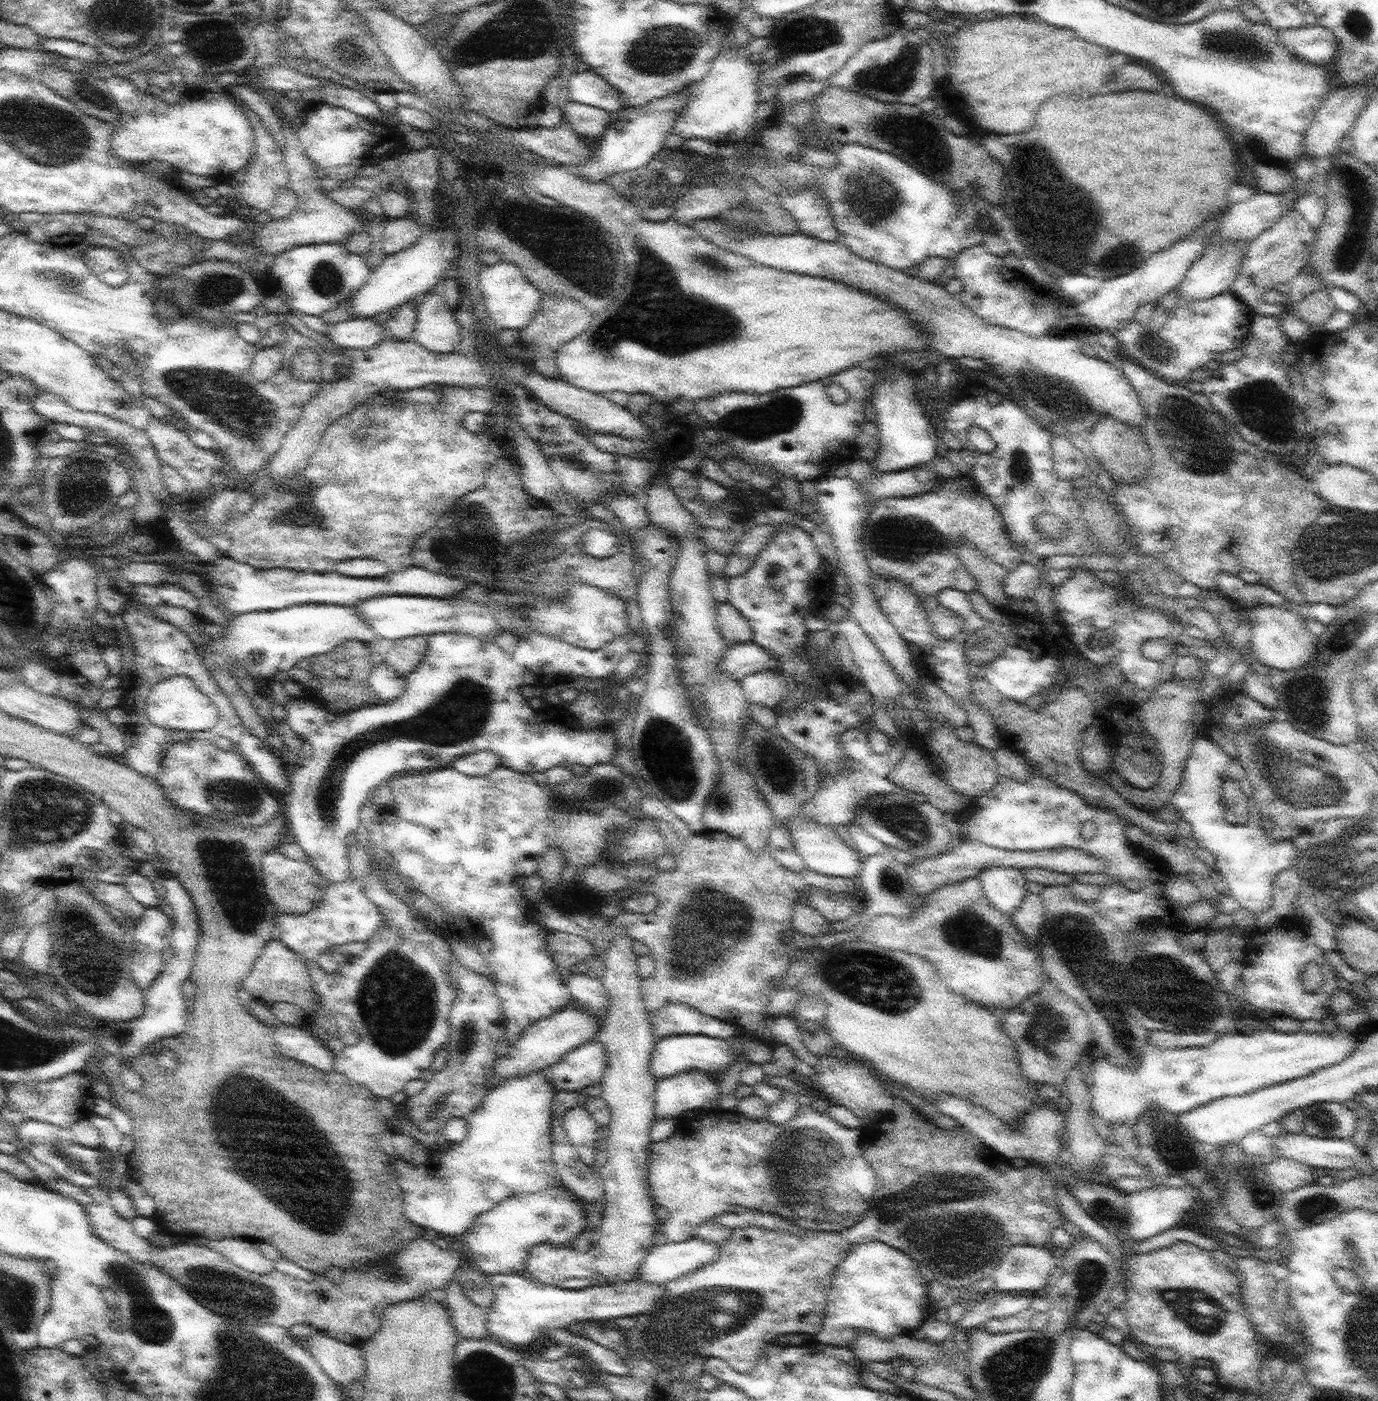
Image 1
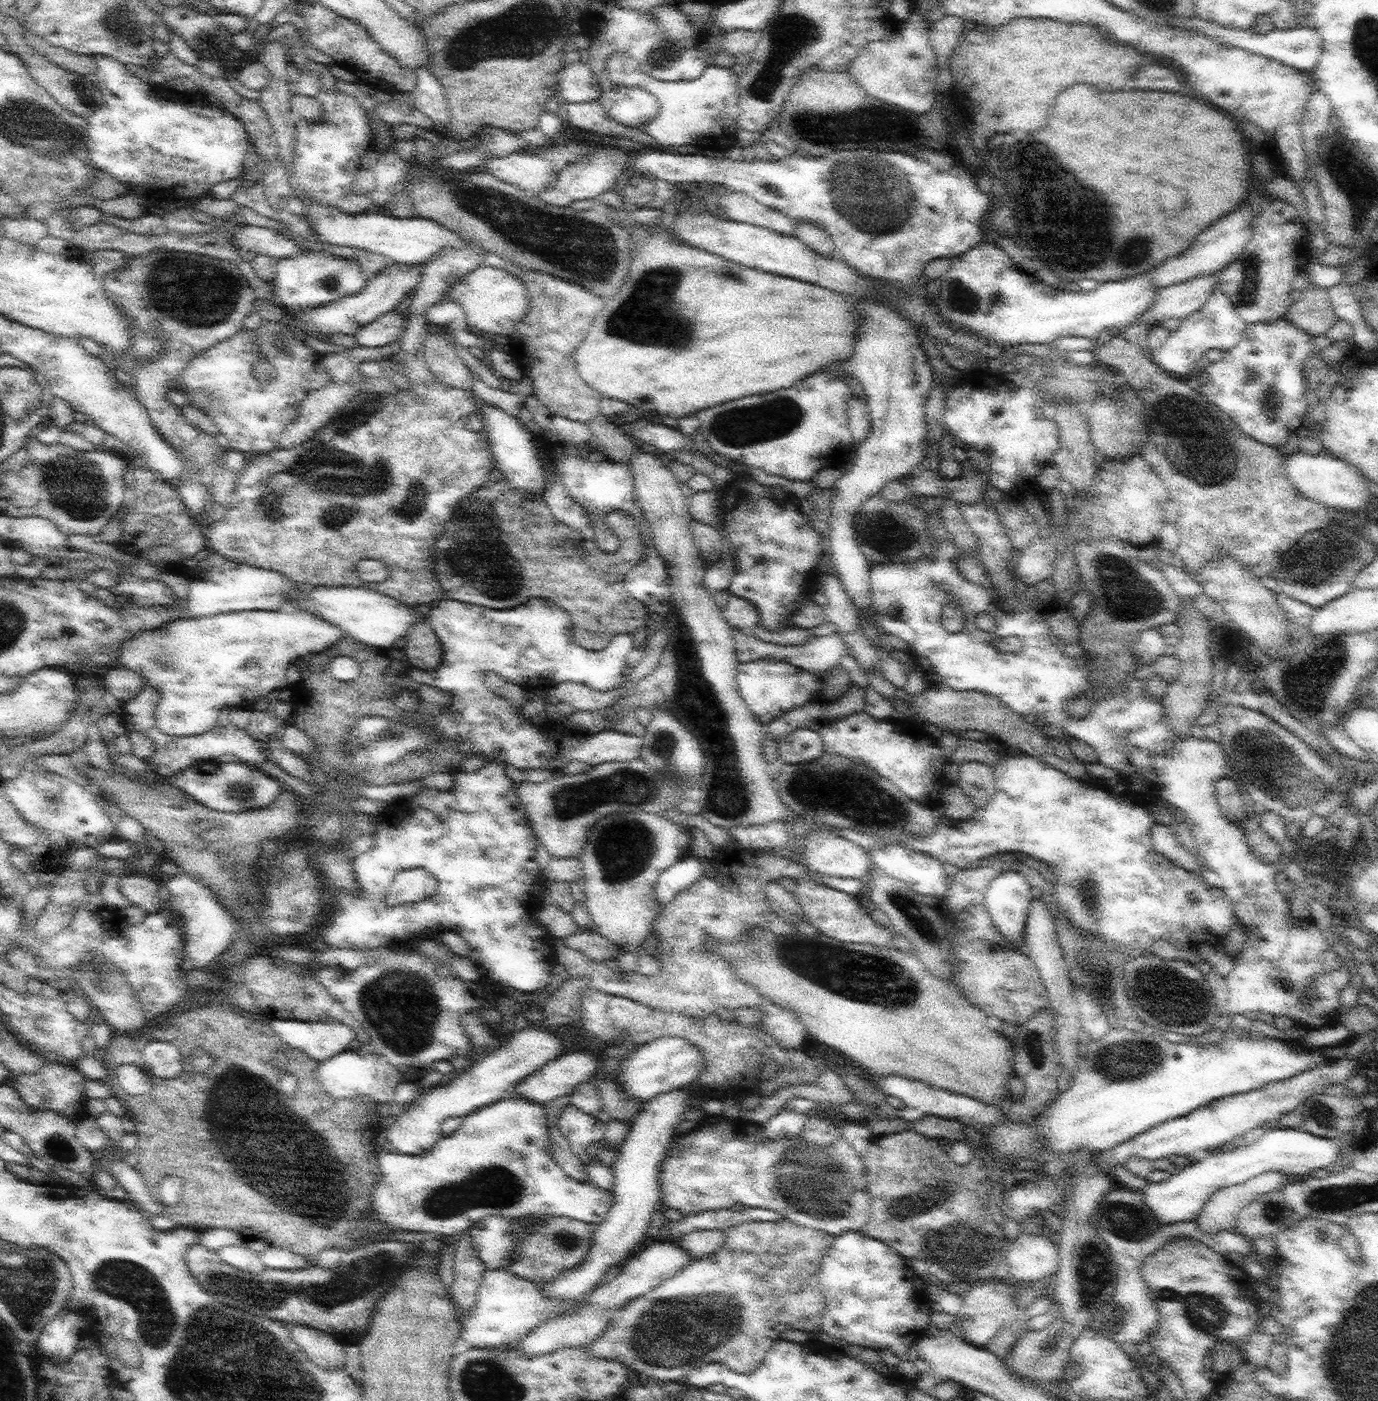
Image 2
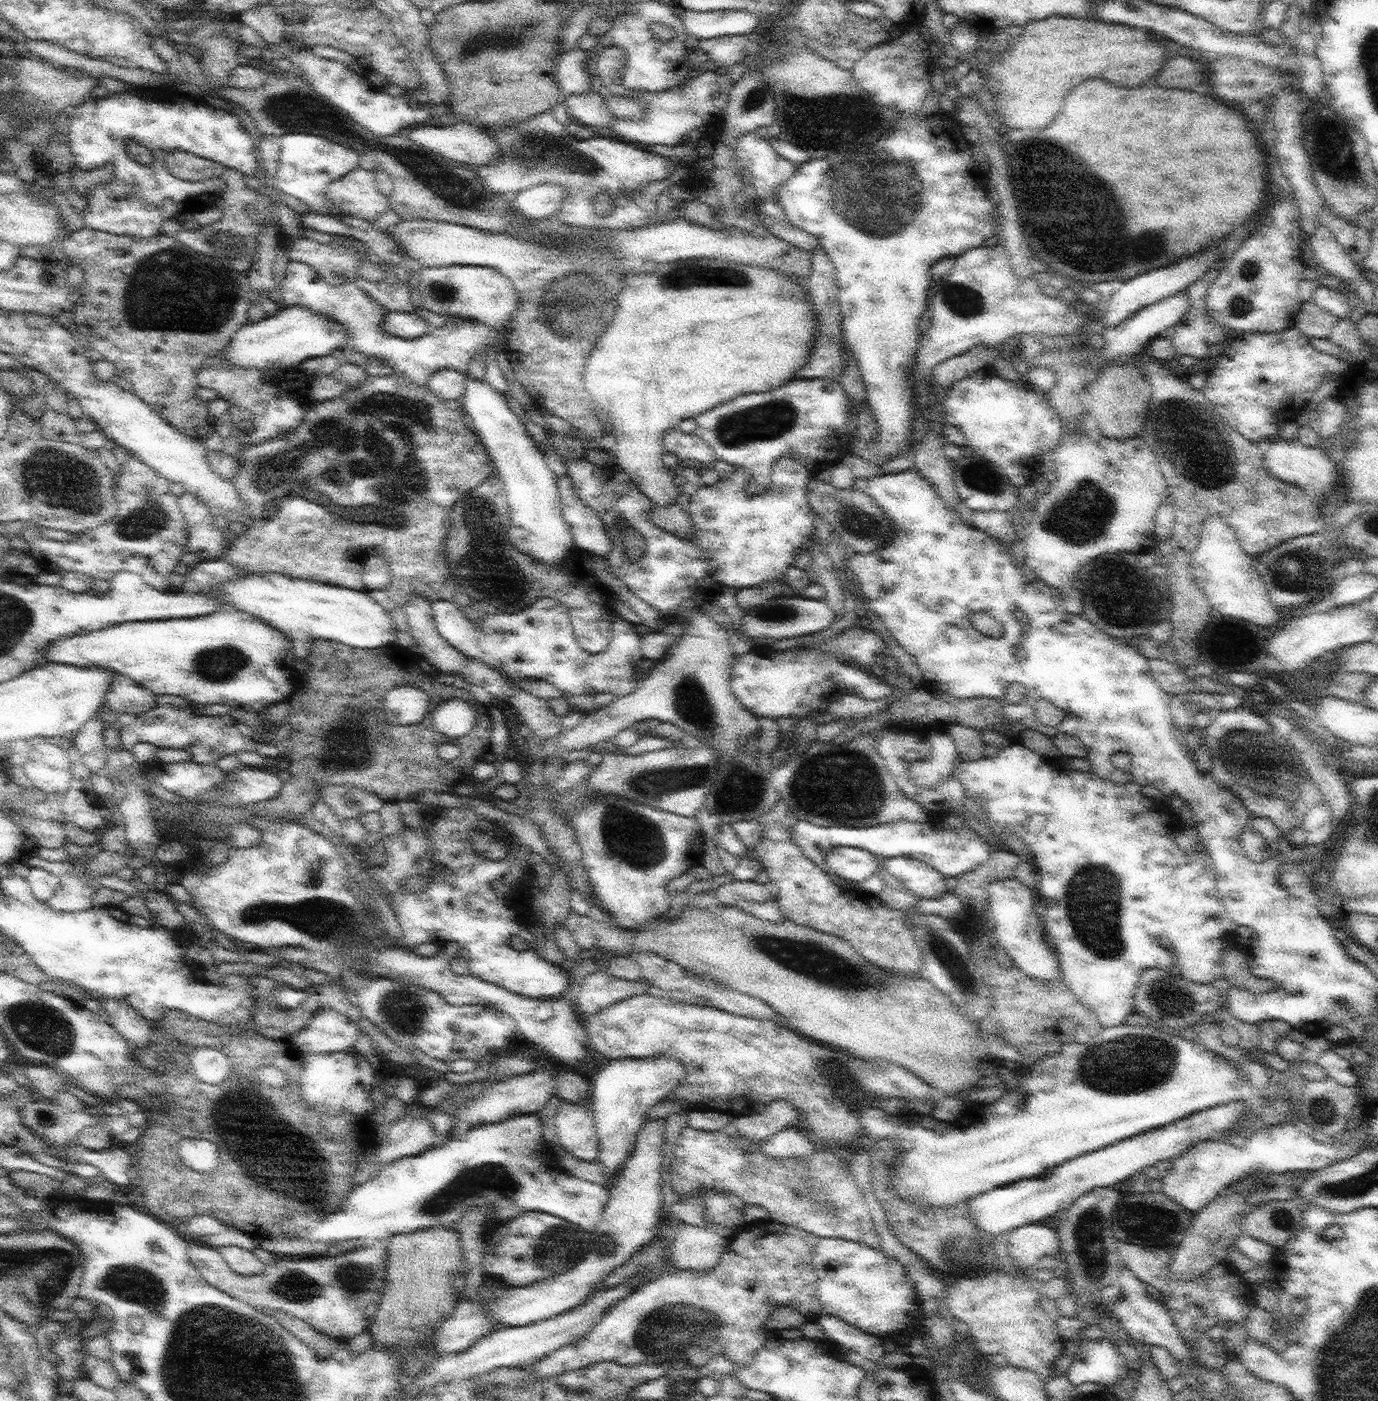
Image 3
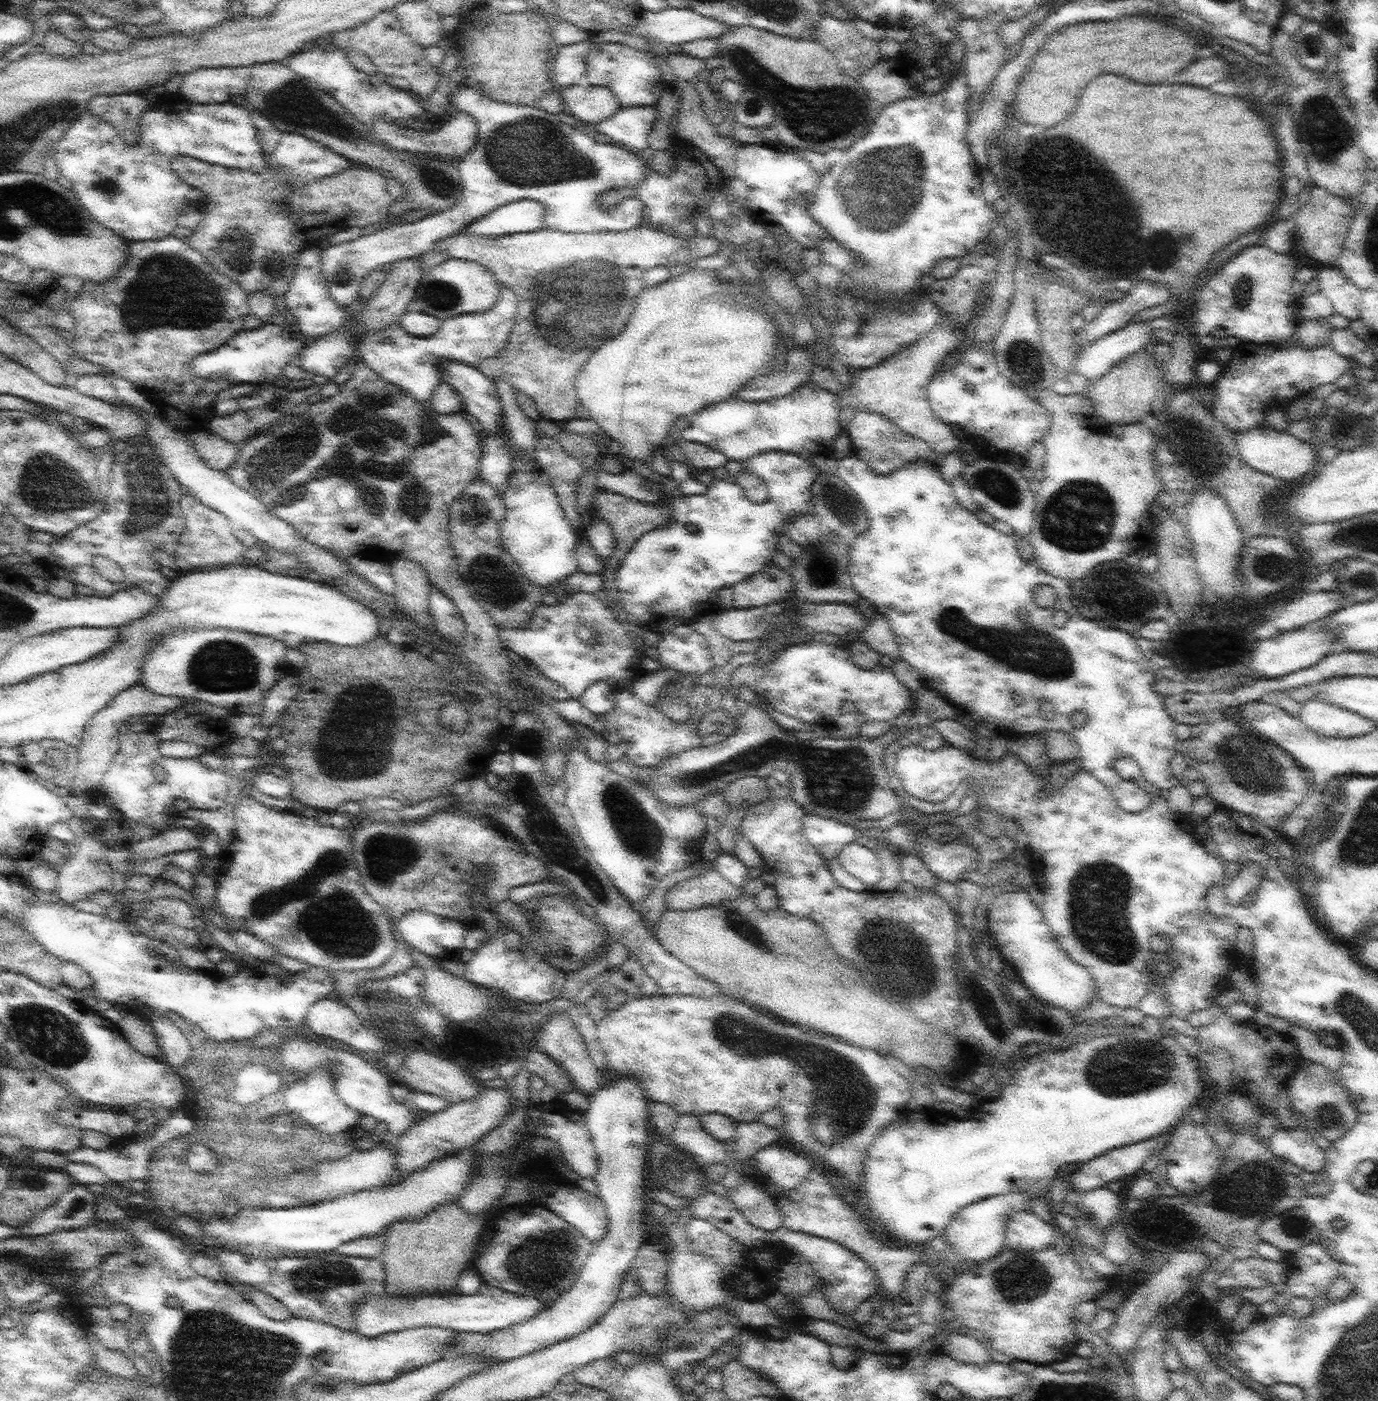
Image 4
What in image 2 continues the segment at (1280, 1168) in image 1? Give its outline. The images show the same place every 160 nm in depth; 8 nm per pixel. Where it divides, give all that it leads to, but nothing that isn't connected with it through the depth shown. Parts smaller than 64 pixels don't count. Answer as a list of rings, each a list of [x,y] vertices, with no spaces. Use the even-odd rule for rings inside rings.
[[[1268,1171],[1252,1177],[1246,1182],[1221,1188],[1211,1194],[1204,1210],[1196,1219],[1198,1228],[1206,1234],[1218,1232],[1237,1232],[1236,1216],[1242,1207],[1249,1205],[1262,1194],[1283,1188],[1295,1179],[1283,1172]]]

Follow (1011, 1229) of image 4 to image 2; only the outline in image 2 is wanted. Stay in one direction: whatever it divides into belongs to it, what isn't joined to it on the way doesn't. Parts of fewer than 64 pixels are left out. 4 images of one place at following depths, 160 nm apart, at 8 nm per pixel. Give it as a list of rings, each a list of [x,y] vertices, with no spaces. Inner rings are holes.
[[[1021,1234],[1012,1241],[1007,1252],[1007,1267],[1012,1283],[1033,1284],[1058,1272],[1059,1244],[1042,1235]]]

